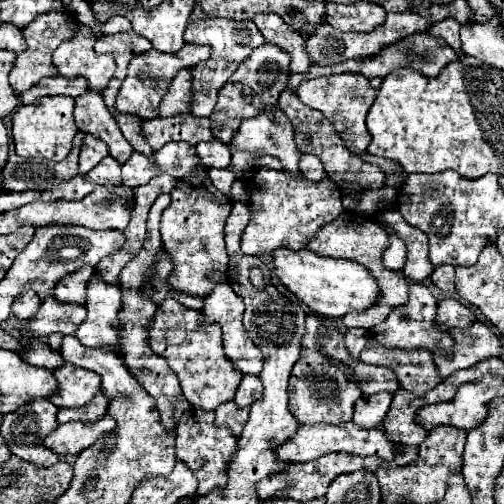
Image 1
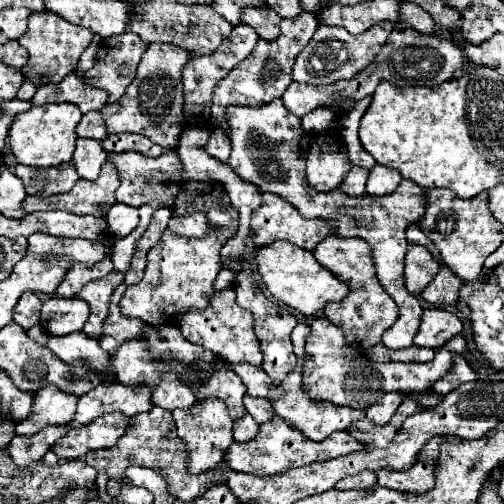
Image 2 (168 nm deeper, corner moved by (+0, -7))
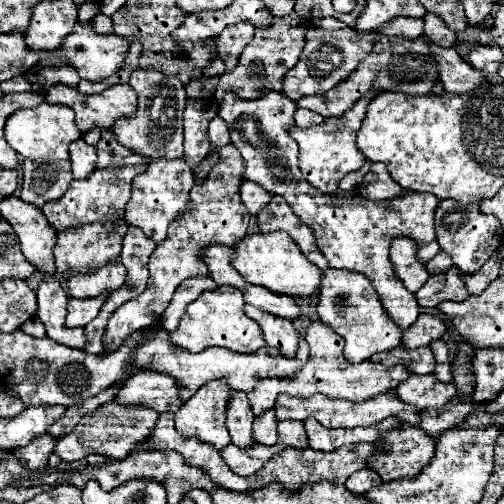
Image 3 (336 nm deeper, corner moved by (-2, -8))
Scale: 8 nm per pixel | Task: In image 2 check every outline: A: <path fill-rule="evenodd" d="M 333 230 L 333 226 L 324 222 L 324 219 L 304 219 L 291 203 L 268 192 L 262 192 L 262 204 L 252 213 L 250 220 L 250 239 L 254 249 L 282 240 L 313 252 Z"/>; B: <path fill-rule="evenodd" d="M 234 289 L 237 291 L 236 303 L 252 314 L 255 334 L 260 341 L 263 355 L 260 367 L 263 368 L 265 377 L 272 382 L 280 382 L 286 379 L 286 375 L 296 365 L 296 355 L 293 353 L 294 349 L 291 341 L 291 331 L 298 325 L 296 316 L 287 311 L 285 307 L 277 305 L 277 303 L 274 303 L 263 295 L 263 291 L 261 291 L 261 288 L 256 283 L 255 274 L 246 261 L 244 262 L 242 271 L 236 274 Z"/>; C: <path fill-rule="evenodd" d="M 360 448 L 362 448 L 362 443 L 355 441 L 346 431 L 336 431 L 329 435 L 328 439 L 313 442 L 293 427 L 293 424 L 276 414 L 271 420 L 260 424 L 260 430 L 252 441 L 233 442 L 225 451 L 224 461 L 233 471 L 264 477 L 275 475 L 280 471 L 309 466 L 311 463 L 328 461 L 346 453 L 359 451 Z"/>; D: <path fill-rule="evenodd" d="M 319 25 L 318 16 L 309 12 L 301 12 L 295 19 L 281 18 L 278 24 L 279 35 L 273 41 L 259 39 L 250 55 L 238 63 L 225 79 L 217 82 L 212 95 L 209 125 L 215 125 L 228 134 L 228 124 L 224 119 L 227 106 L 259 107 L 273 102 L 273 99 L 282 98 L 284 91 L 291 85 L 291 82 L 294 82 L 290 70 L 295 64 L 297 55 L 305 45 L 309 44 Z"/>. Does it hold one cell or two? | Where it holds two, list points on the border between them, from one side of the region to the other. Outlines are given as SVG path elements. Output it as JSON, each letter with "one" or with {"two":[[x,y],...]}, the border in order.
{"A":"one","B":"one","C":"one","D":"one"}

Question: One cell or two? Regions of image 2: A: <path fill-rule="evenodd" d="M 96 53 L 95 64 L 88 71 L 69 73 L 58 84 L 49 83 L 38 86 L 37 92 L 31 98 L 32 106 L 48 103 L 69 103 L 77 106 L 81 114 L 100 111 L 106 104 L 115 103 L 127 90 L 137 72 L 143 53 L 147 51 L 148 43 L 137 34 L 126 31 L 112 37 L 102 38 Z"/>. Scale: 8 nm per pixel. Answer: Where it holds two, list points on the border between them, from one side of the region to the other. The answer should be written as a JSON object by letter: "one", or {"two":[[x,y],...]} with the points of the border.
{"A":{"two":[[81,73],[80,75],[84,82],[90,86],[101,88],[108,95],[108,103]]}}

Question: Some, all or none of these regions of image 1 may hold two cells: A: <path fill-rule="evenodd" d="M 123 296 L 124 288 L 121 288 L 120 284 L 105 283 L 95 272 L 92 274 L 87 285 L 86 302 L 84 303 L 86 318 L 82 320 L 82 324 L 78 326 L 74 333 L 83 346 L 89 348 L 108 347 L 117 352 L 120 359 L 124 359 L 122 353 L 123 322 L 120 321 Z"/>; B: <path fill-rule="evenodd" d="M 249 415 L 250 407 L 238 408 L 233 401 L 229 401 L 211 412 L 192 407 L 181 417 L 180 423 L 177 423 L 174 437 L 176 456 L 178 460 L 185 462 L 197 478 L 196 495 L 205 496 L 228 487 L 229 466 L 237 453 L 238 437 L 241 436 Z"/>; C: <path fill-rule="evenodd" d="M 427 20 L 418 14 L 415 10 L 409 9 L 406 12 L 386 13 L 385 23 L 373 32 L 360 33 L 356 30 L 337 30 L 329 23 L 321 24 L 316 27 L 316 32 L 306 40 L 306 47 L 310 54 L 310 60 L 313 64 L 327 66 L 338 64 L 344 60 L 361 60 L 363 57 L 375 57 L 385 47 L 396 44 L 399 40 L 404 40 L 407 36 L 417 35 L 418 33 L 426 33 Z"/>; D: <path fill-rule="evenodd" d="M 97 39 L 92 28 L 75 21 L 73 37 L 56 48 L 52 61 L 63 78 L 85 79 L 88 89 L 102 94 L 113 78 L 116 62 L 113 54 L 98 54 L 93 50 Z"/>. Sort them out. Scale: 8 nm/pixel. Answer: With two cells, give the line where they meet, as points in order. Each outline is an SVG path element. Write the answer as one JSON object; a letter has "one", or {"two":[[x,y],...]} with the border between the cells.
{"A":"one","B":{"two":[[214,411],[213,423],[218,427],[227,427],[237,437]]},"C":"one","D":"one"}

